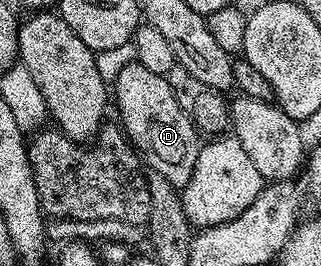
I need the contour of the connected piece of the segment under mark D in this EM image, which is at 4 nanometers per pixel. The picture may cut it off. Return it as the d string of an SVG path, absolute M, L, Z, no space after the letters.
M134 61L121 70L117 79L112 80L111 95L115 100L115 107L117 103L118 113L121 114L120 126L130 144L142 156L145 154L147 158L153 159L152 170L167 177L174 188L185 187L187 181L191 181L191 173L195 169L195 161L203 143L187 113L179 109L179 101L175 101L175 93L168 78L143 69L143 65Z

